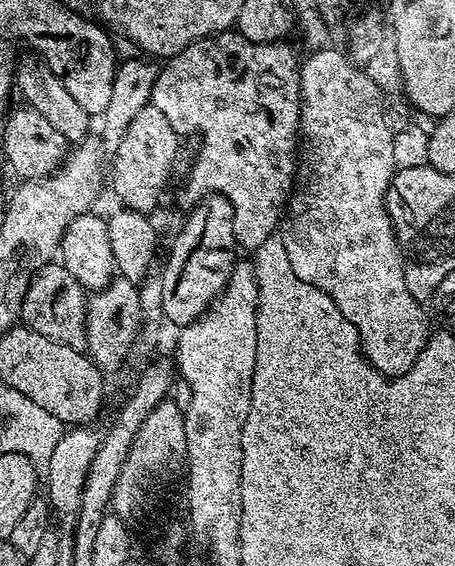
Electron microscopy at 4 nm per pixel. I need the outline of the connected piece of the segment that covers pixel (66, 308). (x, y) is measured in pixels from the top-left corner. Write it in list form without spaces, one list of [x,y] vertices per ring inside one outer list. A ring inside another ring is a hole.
[[[47,264],[29,283],[19,320],[30,332],[43,334],[43,338],[84,349],[87,344],[87,289],[65,269],[64,264]]]

